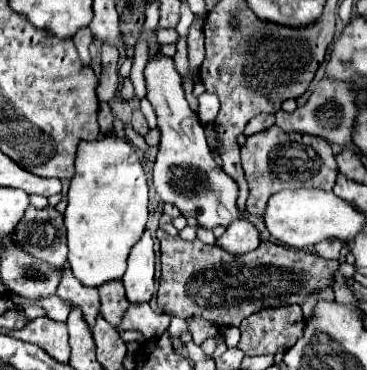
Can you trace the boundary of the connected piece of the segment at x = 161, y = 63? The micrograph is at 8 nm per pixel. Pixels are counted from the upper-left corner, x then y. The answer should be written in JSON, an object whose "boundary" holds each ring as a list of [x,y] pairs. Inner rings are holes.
{"boundary":[[[155,55],[145,67],[145,83],[147,99],[155,109],[157,127],[161,131],[159,153],[153,167],[153,183],[159,197],[165,203],[175,203],[183,215],[193,215],[197,219],[197,225],[203,229],[215,229],[217,225],[227,227],[231,221],[239,219],[237,183],[221,167],[217,167],[215,157],[211,155],[211,149],[205,141],[203,127],[199,127],[199,117],[185,99],[181,77],[175,71],[173,59]],[[191,145],[201,145],[205,157],[189,157],[189,151],[195,151]],[[187,175],[191,175],[195,183],[185,185],[183,181]]]}

